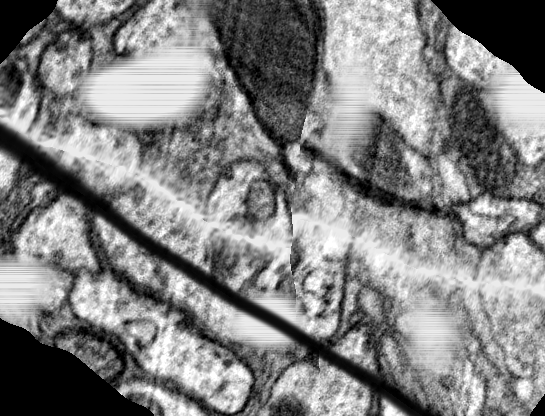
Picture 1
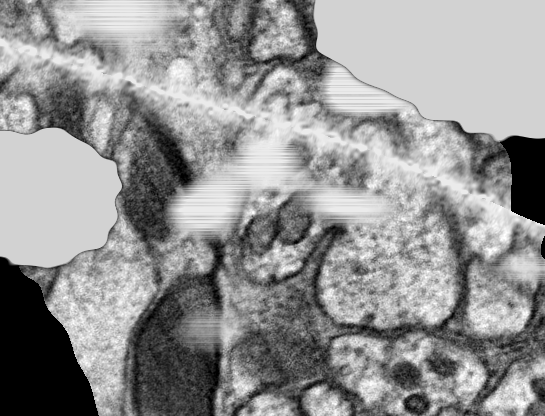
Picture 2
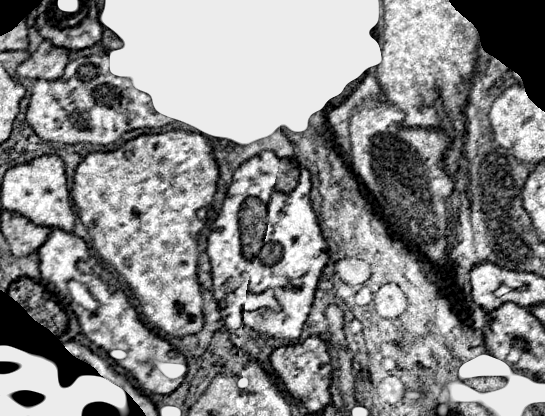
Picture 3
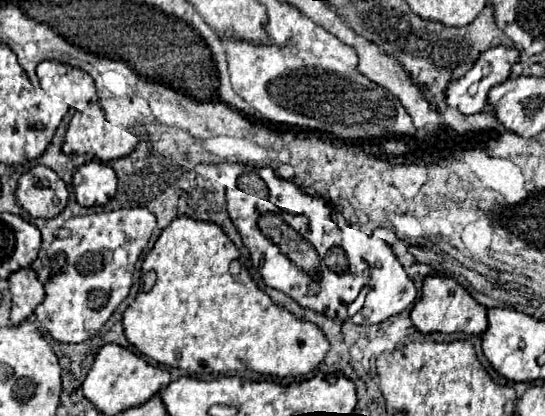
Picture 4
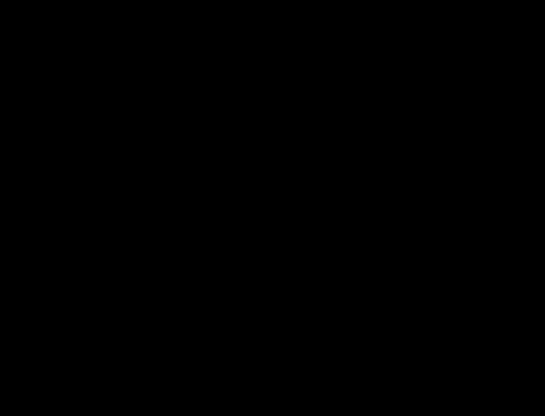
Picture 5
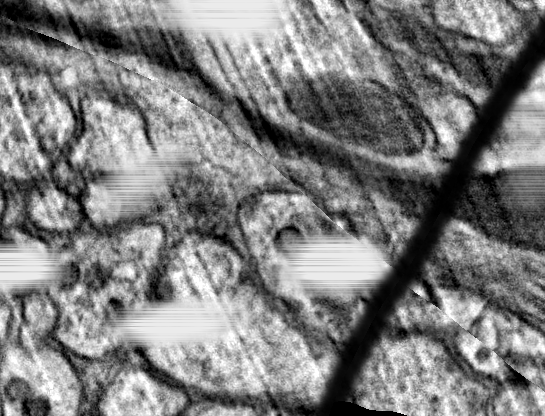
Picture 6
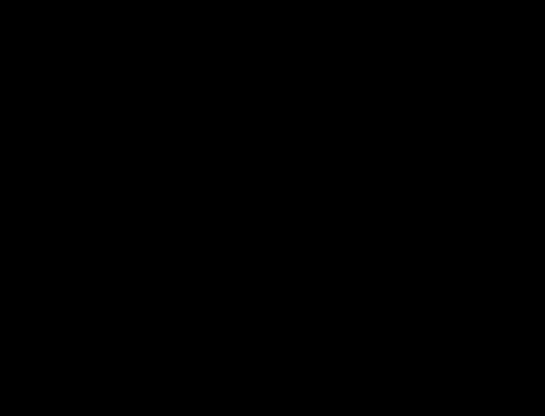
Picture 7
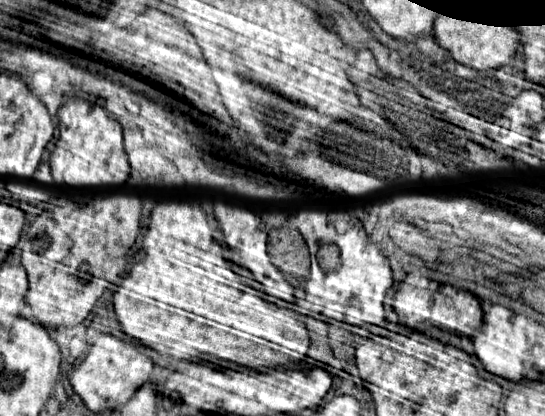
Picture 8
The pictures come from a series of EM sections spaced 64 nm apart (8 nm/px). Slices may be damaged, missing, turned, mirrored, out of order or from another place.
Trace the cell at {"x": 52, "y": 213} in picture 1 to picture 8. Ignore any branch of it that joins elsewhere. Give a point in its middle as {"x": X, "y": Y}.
{"x": 112, "y": 375}

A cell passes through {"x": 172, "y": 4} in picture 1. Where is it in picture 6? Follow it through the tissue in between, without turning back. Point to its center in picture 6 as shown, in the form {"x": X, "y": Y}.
{"x": 114, "y": 144}

